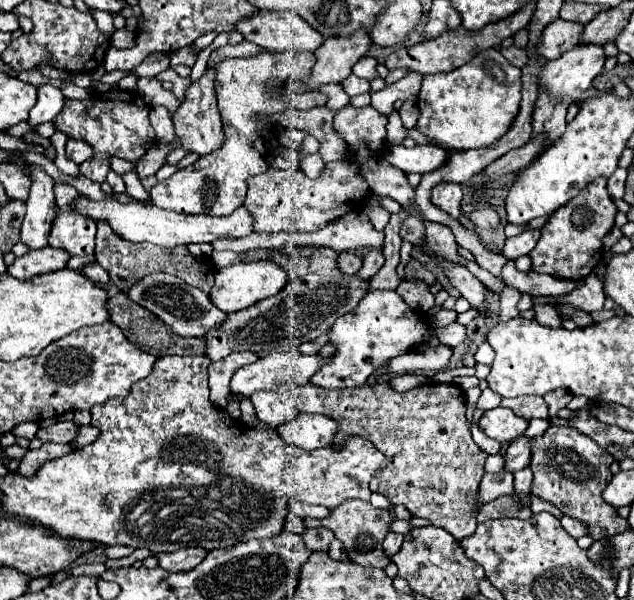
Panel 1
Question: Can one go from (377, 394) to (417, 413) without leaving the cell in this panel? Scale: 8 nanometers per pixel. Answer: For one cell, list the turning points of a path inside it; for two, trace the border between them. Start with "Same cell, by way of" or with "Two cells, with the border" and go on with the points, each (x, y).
Same cell, by way of (407, 414)

